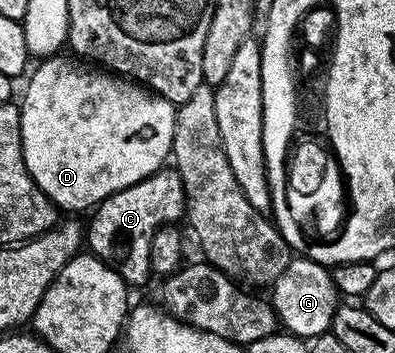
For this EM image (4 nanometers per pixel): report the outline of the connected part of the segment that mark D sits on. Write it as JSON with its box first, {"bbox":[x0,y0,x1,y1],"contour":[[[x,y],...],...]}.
{"bbox":[20,56,175,212],"contour":[[[51,56],[41,59],[38,67],[29,75],[30,83],[26,86],[26,95],[20,101],[22,111],[22,151],[24,152],[24,164],[32,176],[32,180],[43,190],[59,211],[78,212],[74,210],[86,210],[103,202],[108,196],[112,196],[118,190],[134,186],[137,182],[143,182],[145,178],[151,178],[155,172],[167,165],[174,148],[174,112],[175,103],[170,102],[153,90],[125,77],[119,76],[105,68],[99,68],[94,64],[87,64],[77,57],[62,58],[63,56]]]}

